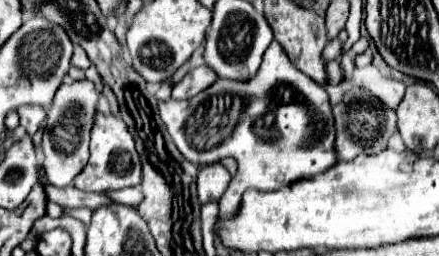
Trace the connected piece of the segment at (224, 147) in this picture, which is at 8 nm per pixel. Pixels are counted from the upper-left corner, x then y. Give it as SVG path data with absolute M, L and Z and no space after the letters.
M277 41L269 45L267 53L263 55L263 63L253 79L217 79L211 87L207 87L193 99L159 101L159 111L169 135L173 137L177 149L185 159L201 159L203 153L231 155L233 159L237 159L239 173L231 179L229 191L225 191L223 199L219 201L221 219L235 215L235 211L241 207L241 199L247 189L275 191L299 179L311 179L335 165L335 125L329 97L321 85L317 85L297 67L293 67L287 53Z

